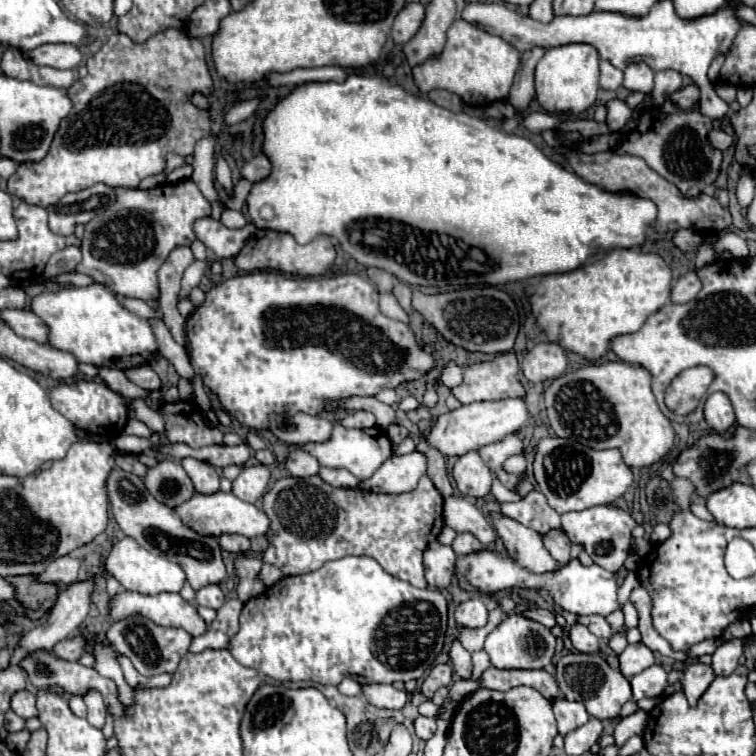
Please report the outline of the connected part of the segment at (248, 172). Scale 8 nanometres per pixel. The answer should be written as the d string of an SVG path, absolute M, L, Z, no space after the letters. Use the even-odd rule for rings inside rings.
M259 153L257 157L253 157L253 159L251 159L249 163L245 163L243 169L241 169L241 175L243 175L245 179L249 179L251 183L263 181L269 173L271 173L271 161L269 161L267 155L263 155L263 153Z

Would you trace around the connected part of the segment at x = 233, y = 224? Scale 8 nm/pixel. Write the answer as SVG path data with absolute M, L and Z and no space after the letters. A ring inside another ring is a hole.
M225 209L221 213L221 223L229 229L241 229L245 225L245 217L239 213L239 211L233 211L233 209Z

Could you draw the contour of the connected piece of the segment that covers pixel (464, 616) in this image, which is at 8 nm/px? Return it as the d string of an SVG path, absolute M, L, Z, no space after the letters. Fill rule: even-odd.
M471 597L455 609L455 621L461 627L485 627L487 623L487 607L479 597Z

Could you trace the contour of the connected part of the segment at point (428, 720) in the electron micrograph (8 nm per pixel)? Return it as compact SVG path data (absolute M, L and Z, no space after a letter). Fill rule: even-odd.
M417 715L417 719L415 719L415 735L419 739L425 739L427 741L433 733L435 733L435 719L433 717Z

